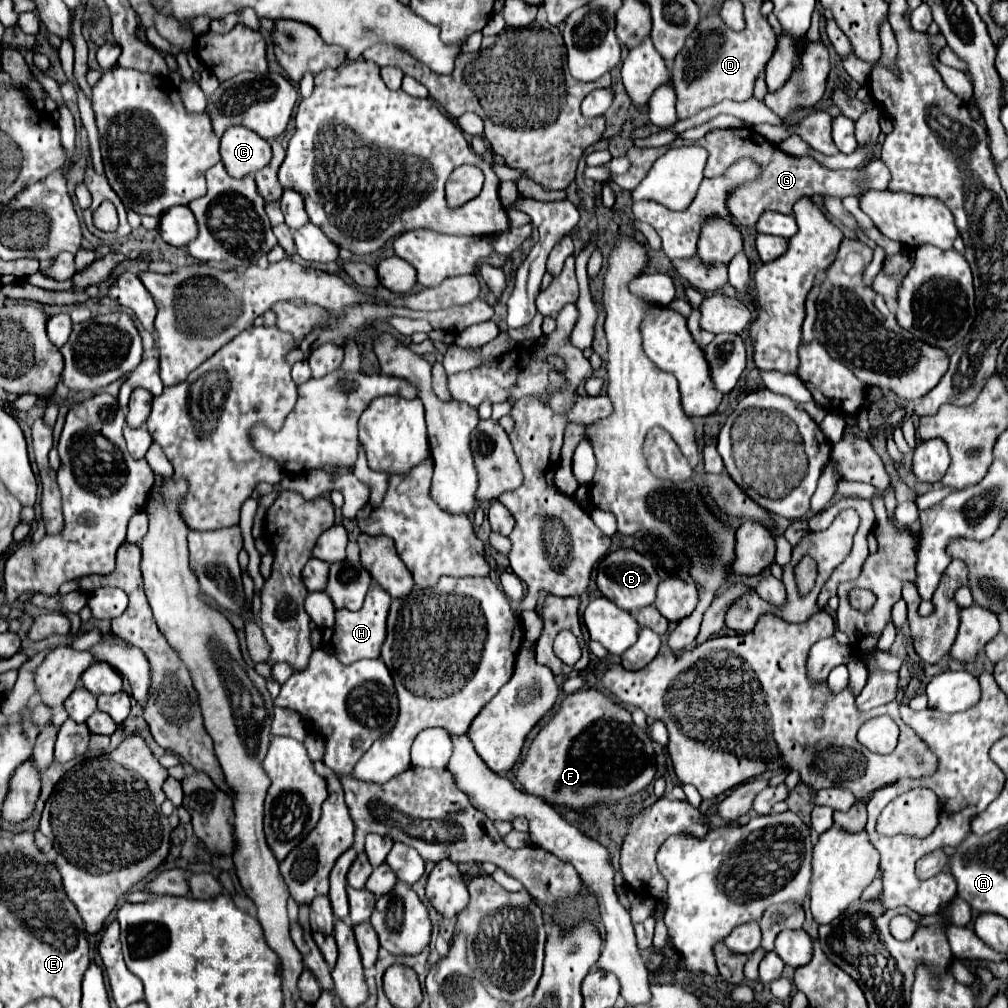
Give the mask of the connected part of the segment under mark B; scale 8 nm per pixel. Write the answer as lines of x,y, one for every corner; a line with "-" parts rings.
618,549
614,553
608,553
600,561
600,565
596,569
596,585
606,599
610,599
618,607
632,613
632,611
638,611
640,607
654,603
654,595
656,595
656,587
658,587
658,575
654,571
652,561
646,559
644,555
636,553
634,549

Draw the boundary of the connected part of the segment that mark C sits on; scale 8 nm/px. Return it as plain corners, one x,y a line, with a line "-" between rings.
232,125
220,139
220,155
232,177
244,177
266,167
272,157
268,141
244,125

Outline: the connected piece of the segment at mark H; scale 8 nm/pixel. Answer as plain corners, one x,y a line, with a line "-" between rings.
374,583
370,587
366,601
364,601
364,607
360,611
336,610
330,649
342,663
350,665
350,663
360,661
360,659
380,657
380,645
384,643
384,637
386,637
386,615
388,615
390,601
392,601
390,595
378,583

